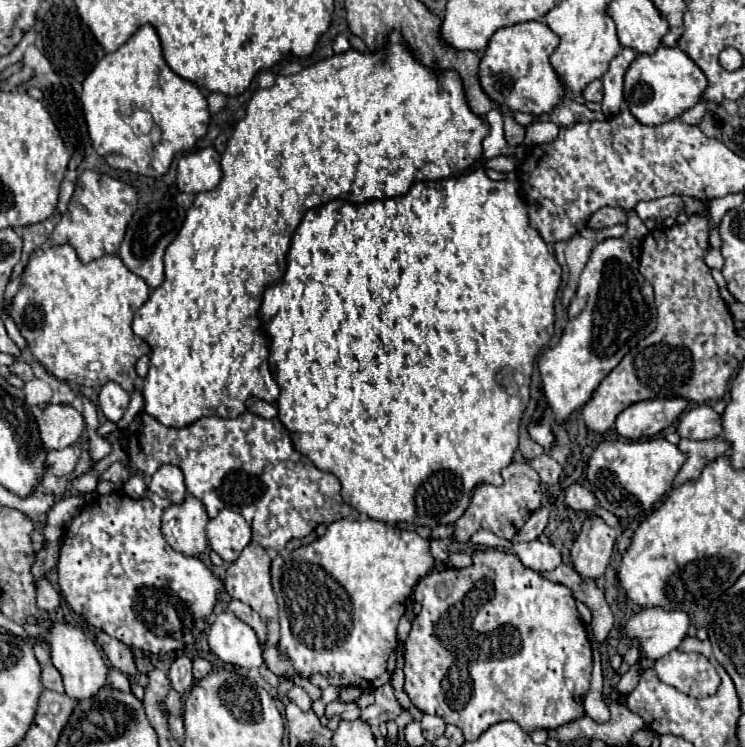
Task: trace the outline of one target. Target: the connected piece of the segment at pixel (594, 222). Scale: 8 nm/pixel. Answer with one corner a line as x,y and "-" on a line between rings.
602,207
600,211
596,211
596,215
592,215
592,219
588,221
590,229
604,229
604,227
612,227
612,225
620,225
626,223
628,215
624,209
620,207

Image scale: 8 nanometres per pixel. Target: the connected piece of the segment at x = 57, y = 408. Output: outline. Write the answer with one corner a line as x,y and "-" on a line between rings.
48,405
38,417
40,437
48,449
66,449
74,445
84,431
84,417
72,405

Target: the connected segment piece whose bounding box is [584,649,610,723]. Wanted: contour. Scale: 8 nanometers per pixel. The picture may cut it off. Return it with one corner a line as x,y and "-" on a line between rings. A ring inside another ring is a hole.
594,649
594,669
588,695
584,699
584,711
596,723
606,723
610,719
610,711
602,701
602,669
600,669
600,649

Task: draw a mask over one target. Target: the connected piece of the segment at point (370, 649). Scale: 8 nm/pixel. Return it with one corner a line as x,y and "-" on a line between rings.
340,519
340,521
334,521
322,539
316,539
314,543
310,545
304,545
300,549
294,549
292,553
288,555
278,555
274,561
272,561
272,585
274,585
274,591
276,591
276,597
278,597
278,605
280,605
280,647
284,651
286,657
290,657
294,661
294,667
296,671
300,673
300,677
306,677
310,683
318,685
318,687
328,687
328,685
334,685
334,687
344,687
344,685
356,685
360,689
366,689
366,687
378,687
378,685
384,685
384,683
390,683
390,677
392,677
392,669
394,665
388,665
388,655
396,649
398,645
398,639
396,639
396,627
398,627
398,621
400,617
404,615
406,611
406,599
408,595
412,593
414,585
432,571
434,567
434,557
430,553
430,541
422,539
416,531
404,531
404,529
396,529
394,525
388,525
388,523
382,523
382,521
374,521
374,519
366,519
366,521
350,521
350,519

